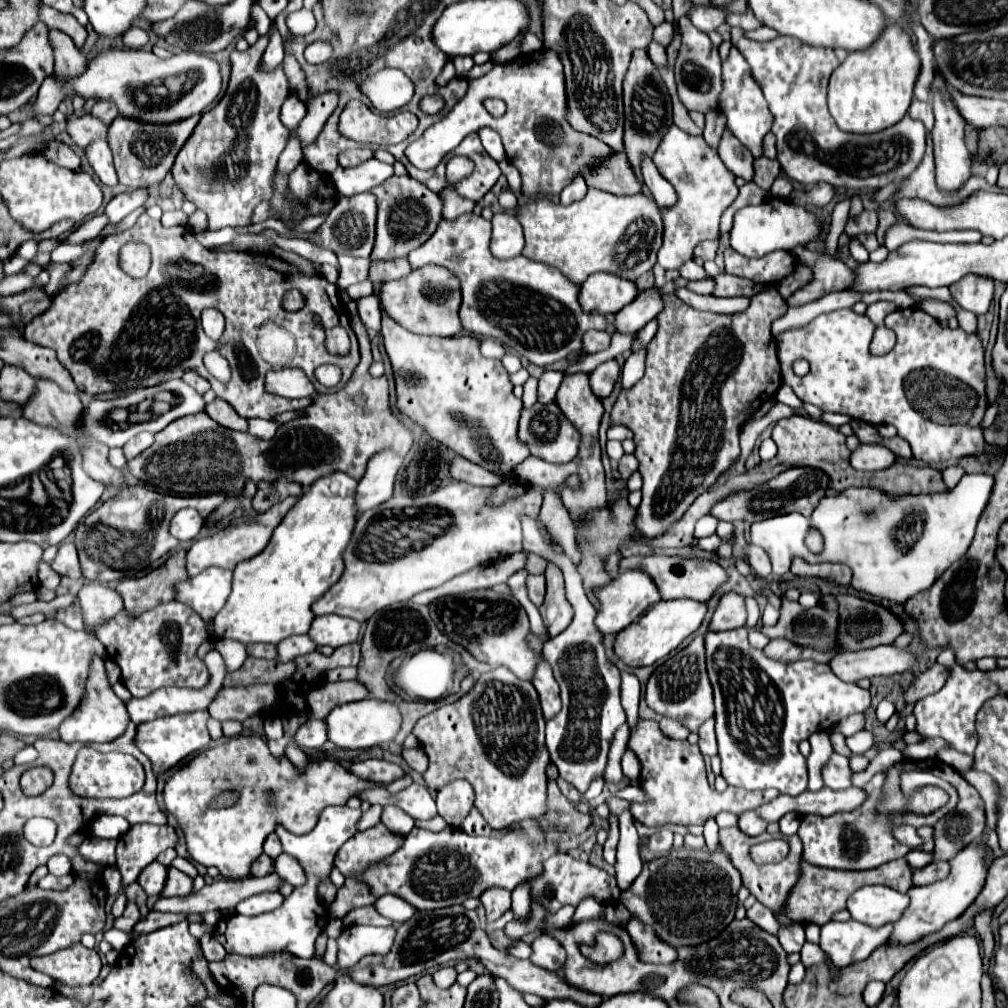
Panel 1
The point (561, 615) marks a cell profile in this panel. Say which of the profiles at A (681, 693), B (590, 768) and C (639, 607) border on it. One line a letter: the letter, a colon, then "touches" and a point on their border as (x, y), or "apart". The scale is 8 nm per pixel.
A: apart
B: touches (565, 596)
C: apart

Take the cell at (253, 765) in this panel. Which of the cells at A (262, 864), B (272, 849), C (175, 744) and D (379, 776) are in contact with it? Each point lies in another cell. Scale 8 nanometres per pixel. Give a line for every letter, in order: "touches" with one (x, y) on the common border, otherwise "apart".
A: touches (253, 862)
B: touches (264, 840)
C: touches (204, 748)
D: touches (362, 778)

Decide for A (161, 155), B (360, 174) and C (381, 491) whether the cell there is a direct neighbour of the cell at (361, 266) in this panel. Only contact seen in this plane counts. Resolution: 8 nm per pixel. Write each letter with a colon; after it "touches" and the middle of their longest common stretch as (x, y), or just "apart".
A: apart
B: apart
C: apart

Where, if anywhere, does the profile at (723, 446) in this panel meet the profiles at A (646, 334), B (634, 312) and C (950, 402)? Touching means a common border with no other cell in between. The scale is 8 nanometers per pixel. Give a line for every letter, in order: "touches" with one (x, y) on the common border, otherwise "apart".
A: touches (656, 332)
B: touches (662, 305)
C: touches (779, 360)

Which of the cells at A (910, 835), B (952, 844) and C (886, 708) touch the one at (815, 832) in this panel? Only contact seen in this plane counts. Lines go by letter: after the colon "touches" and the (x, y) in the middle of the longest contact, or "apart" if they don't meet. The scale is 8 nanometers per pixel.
A: touches (897, 839)
B: touches (949, 784)
C: apart

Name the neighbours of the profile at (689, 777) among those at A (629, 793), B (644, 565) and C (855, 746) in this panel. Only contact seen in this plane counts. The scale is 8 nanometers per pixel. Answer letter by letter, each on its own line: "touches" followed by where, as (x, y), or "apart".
A: touches (646, 795)
B: apart
C: apart

